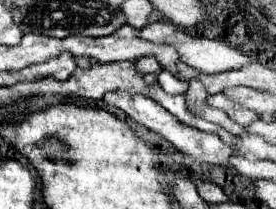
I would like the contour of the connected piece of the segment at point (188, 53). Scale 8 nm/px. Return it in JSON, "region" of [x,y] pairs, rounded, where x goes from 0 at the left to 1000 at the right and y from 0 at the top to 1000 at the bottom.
{"region":[[[569,100],[569,110],[547,110],[533,120],[525,139],[496,148],[496,177],[511,187],[533,187],[533,196],[554,196],[554,206],[605,206],[605,215],[627,215],[649,263],[656,263],[656,292],[721,330],[728,349],[808,349],[808,340],[844,340],[844,330],[880,330],[909,301],[931,301],[931,282],[917,263],[895,263],[880,254],[873,234],[851,234],[808,196],[764,196],[764,187],[743,187],[743,177],[699,177],[699,167],[678,167],[670,148],[641,139],[627,110],[598,110],[598,100]]]}

